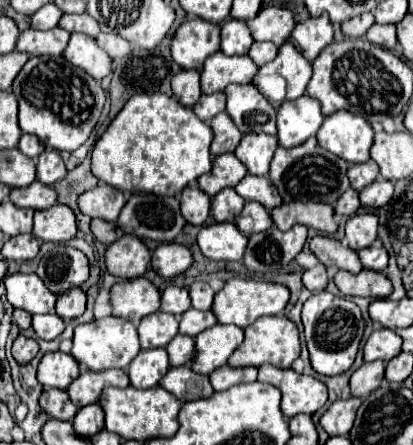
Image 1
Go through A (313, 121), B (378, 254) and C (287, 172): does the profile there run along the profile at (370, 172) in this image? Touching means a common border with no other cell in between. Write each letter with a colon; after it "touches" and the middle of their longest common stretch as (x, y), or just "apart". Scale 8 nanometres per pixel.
A: apart
B: apart
C: touches (347, 176)

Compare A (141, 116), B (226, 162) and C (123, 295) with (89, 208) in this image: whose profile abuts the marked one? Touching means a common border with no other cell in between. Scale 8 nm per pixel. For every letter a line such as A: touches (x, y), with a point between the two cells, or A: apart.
A: touches (114, 187)
B: apart
C: apart

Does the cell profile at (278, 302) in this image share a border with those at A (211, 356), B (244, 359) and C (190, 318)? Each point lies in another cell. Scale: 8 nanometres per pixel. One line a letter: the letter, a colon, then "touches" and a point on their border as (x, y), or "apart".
A: touches (230, 324)
B: touches (263, 316)
C: touches (214, 315)

